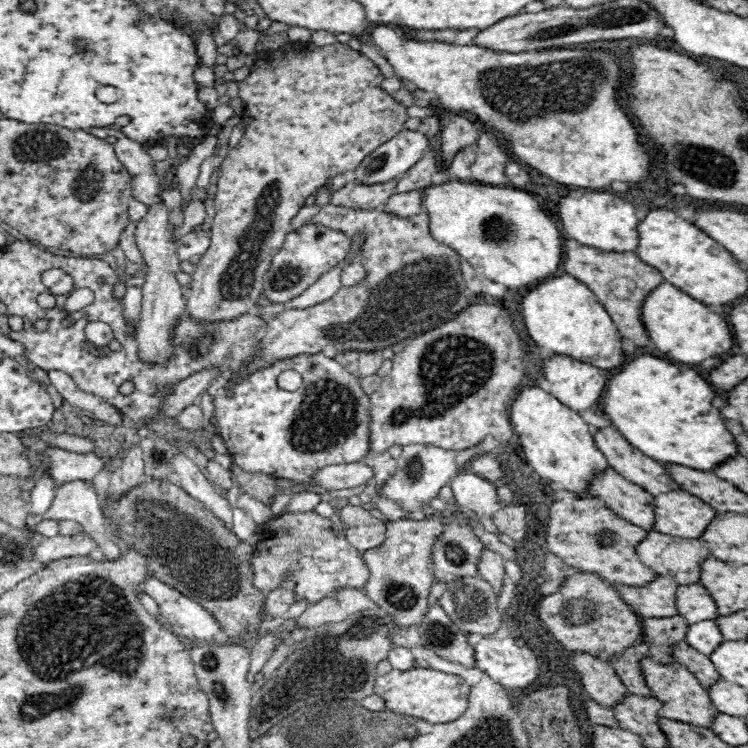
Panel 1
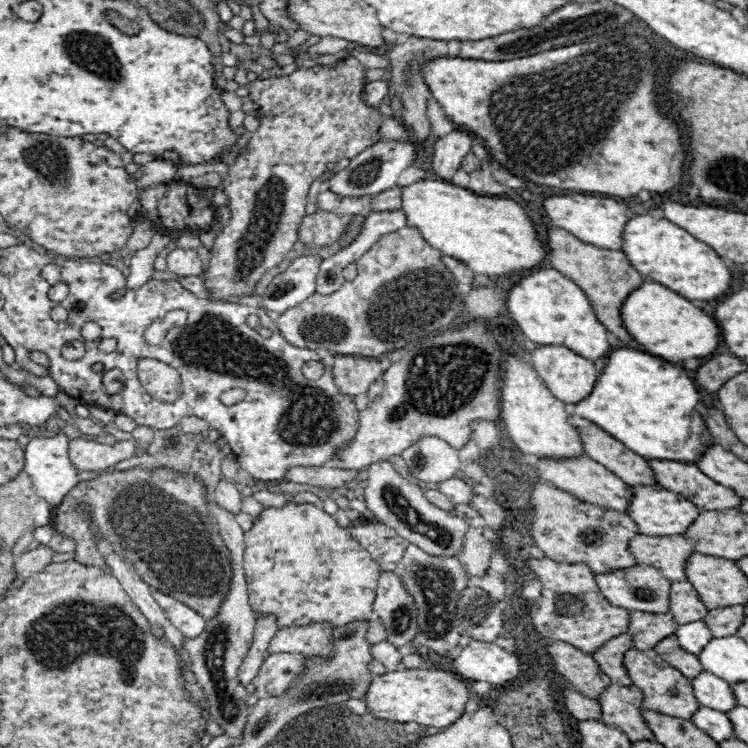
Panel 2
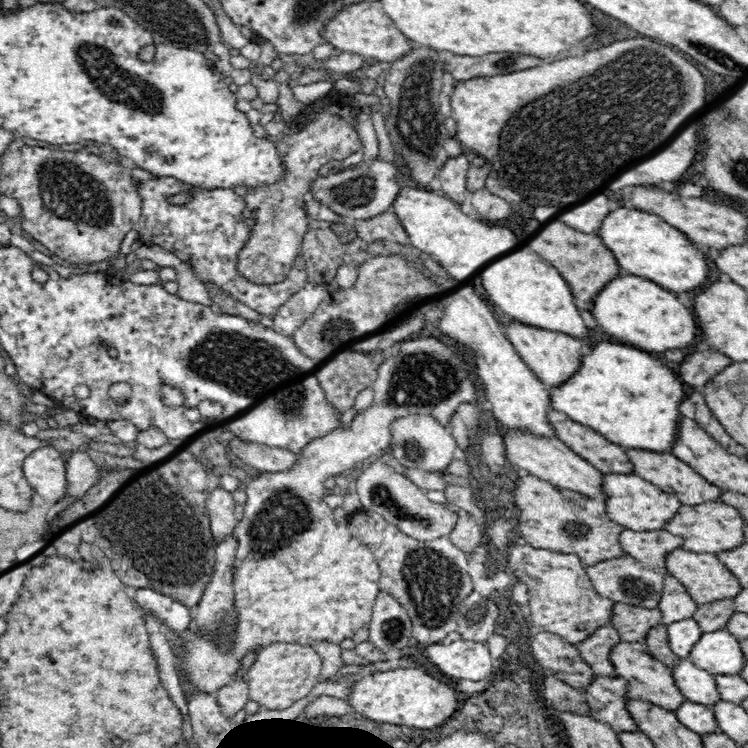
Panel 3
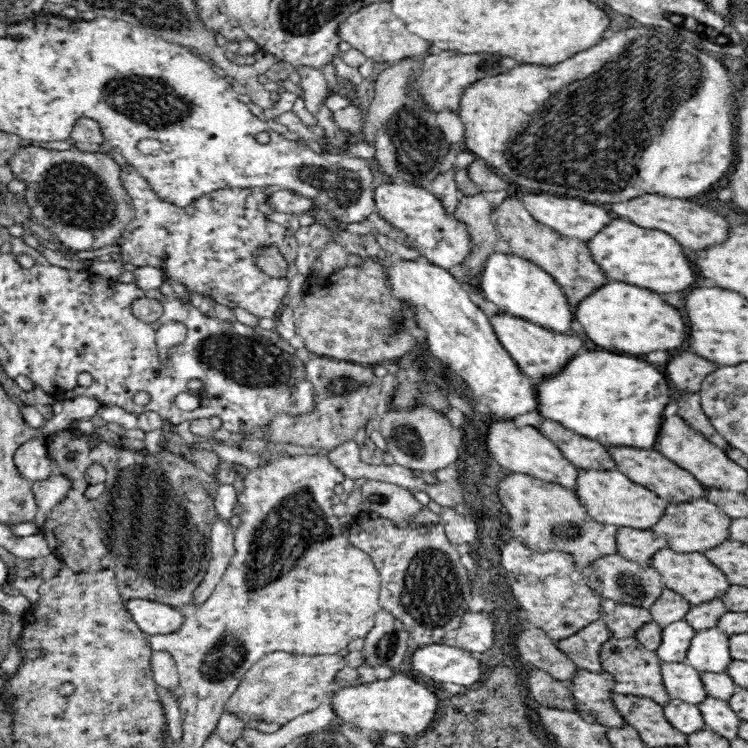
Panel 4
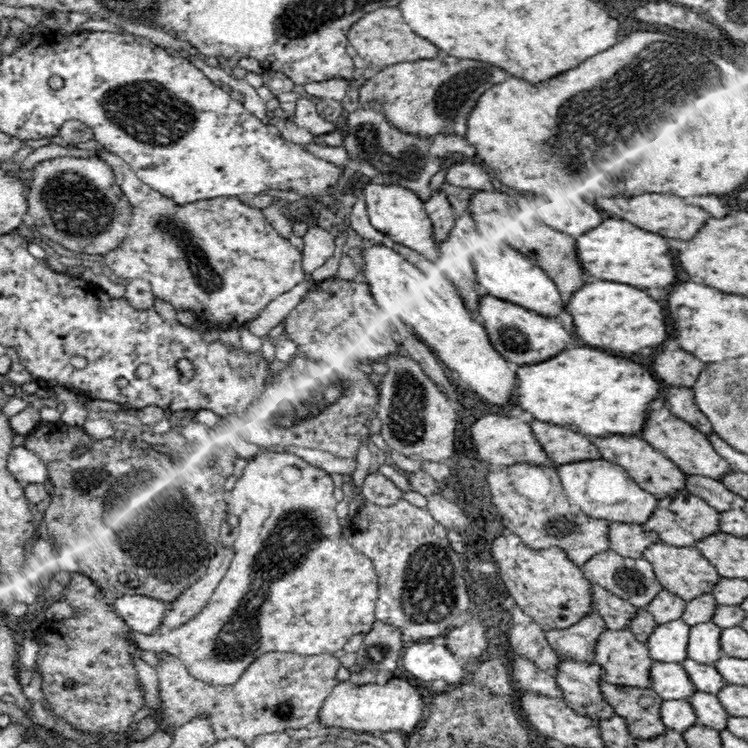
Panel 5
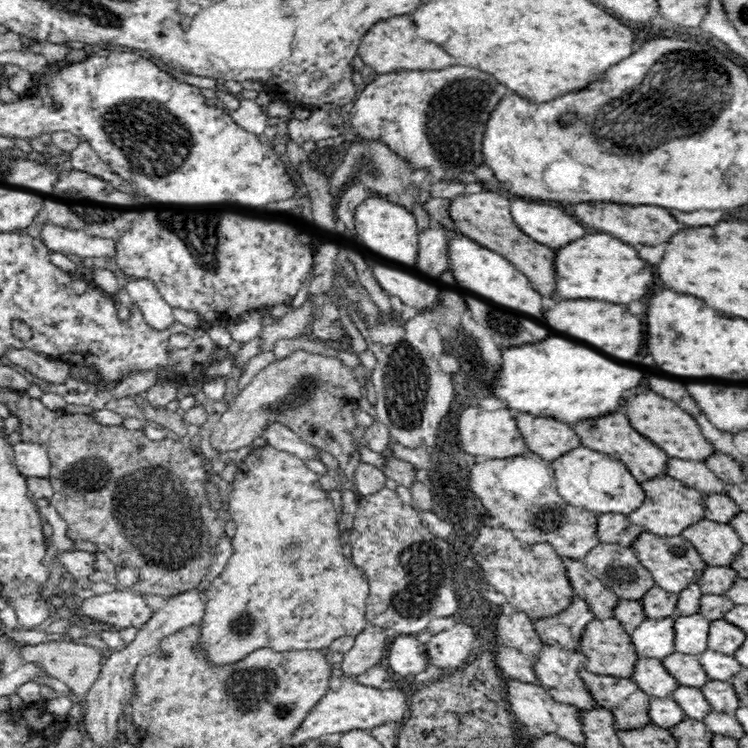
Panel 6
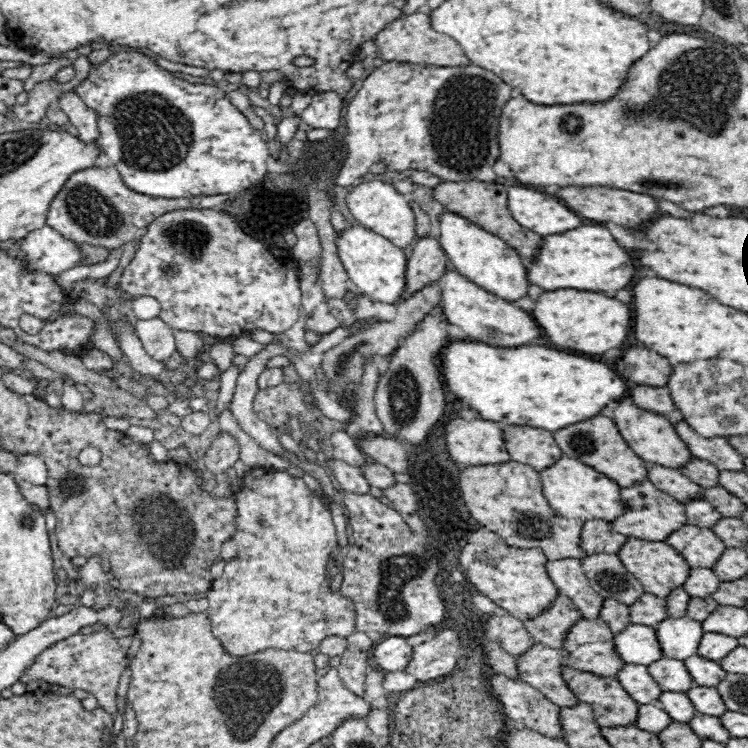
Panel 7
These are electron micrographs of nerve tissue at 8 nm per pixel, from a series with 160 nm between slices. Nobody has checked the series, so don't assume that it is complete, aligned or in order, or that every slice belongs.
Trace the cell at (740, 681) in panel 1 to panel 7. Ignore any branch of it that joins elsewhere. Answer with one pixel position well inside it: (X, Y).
(680, 638)

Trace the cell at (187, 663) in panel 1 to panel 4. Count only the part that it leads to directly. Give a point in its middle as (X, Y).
(88, 637)

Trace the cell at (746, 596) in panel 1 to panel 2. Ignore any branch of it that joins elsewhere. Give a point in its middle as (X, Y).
(720, 583)

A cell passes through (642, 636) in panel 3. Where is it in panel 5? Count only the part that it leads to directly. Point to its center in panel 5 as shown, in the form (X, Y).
(618, 613)

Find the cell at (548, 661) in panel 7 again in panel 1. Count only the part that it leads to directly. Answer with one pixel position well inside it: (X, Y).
(641, 715)

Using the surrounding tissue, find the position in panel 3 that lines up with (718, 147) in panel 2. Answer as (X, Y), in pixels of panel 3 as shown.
(709, 133)

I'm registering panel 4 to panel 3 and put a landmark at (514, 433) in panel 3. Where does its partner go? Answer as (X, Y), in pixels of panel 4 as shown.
(518, 439)

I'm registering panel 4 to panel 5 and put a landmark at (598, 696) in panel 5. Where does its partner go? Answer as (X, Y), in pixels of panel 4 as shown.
(594, 698)

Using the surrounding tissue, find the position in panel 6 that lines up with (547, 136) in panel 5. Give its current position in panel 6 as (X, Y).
(548, 143)

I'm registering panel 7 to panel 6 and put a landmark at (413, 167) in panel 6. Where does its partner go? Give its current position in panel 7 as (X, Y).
(417, 154)

